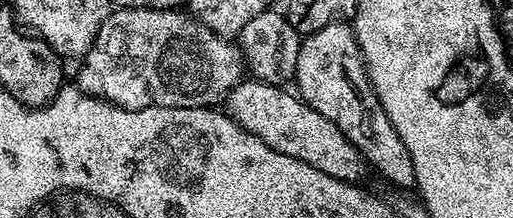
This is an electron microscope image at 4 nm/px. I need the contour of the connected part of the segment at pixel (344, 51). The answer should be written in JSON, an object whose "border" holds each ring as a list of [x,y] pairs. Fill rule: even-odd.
{"border":[[[349,21],[333,22],[320,28],[320,32],[301,39],[292,82],[298,85],[297,97],[320,112],[320,116],[337,124],[373,169],[375,166],[394,186],[414,186],[412,156],[408,156],[404,140],[400,140],[396,128],[388,120],[388,112],[384,112],[372,88],[354,27]]]}

